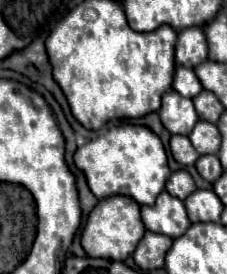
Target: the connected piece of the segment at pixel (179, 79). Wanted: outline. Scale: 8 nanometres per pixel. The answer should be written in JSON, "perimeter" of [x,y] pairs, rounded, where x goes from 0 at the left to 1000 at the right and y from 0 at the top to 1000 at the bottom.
{"perimeter":[[[784,237],[784,245],[775,245],[775,274],[767,274],[767,325],[775,325],[802,354],[855,361],[855,354],[890,332],[890,310],[881,310],[881,296],[872,296],[872,281],[855,274],[846,252]]]}

